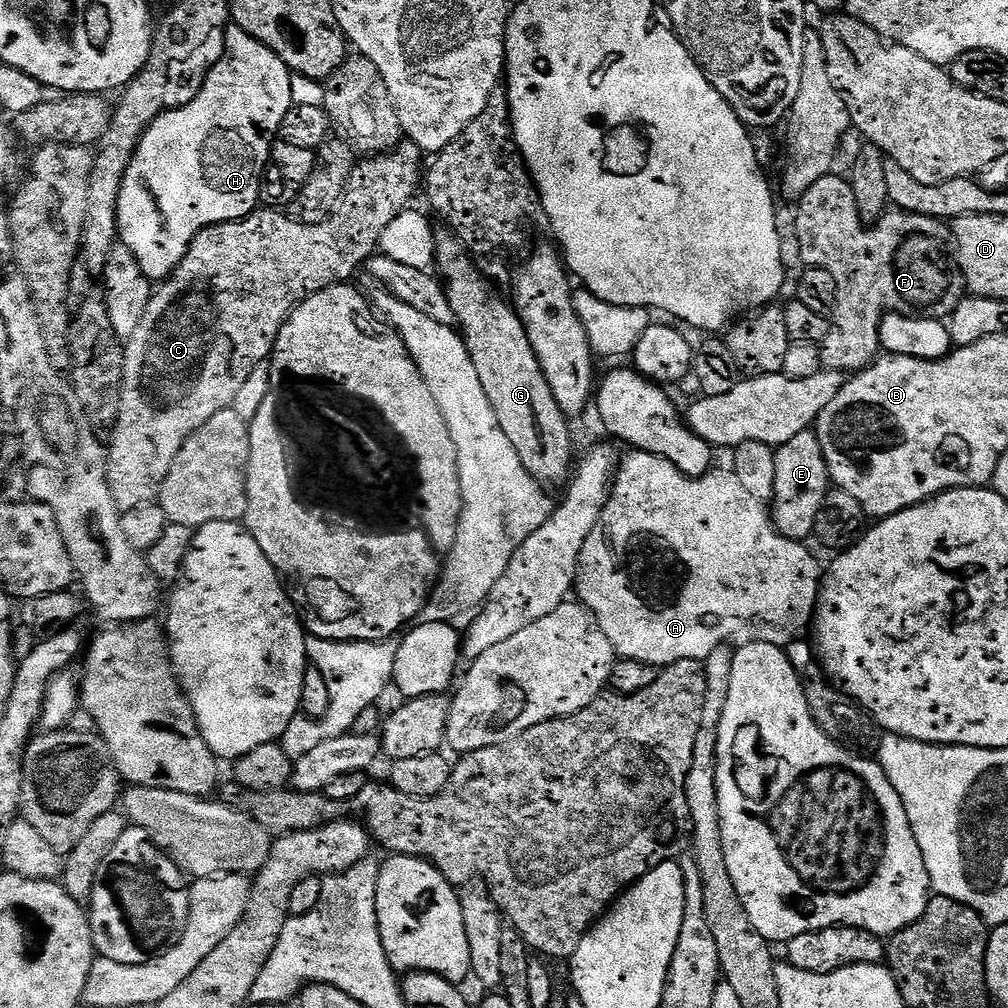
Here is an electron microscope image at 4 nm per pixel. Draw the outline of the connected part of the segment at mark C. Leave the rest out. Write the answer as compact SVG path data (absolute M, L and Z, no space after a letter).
M405 139L396 145L387 154L372 154L361 159L355 165L349 184L346 186L345 194L341 198L336 209L328 220L318 225L306 225L298 220L293 220L289 215L280 210L257 210L245 216L243 220L231 220L225 224L215 224L209 228L203 228L192 240L192 244L186 250L182 262L171 272L165 280L155 285L150 302L146 306L146 314L142 314L142 322L138 322L138 330L126 342L124 349L124 381L122 382L122 394L118 406L118 418L116 425L112 427L110 439L107 441L106 451L108 454L108 485L110 494L114 498L116 507L127 510L134 506L151 504L160 495L162 482L166 482L166 474L170 474L170 466L174 466L174 458L178 458L178 450L199 428L206 426L214 414L232 407L234 397L238 390L245 384L246 378L254 370L254 366L265 363L272 355L272 348L276 345L278 334L282 326L288 320L288 315L301 304L307 296L313 296L318 290L326 290L335 284L351 281L356 271L363 269L372 256L377 254L382 233L398 214L409 211L412 199L416 191L422 188L422 164L420 168L422 153L413 140Z

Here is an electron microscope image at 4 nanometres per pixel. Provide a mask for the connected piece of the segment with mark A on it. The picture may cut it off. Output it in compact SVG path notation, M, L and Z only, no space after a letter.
M635 450L627 454L629 456L625 460L623 457L619 461L614 483L608 493L608 501L604 503L594 530L590 530L590 538L586 538L582 546L580 571L576 573L575 587L579 603L592 611L592 615L615 646L617 657L657 666L667 666L683 660L702 662L713 650L729 642L736 646L766 642L784 648L795 640L802 639L807 632L809 635L822 591L820 564L812 557L807 543L786 538L772 525L772 518L765 501L754 498L754 494L749 494L742 487L742 482L738 482L735 472L731 470L725 470L725 472L713 470L707 472L705 476L687 476L678 466L674 466L674 462L661 456Z

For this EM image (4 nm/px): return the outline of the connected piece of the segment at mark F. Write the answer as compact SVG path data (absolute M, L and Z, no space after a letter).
M829 174L818 178L818 182L814 182L814 186L810 186L810 190L806 190L806 194L802 194L802 198L795 205L796 208L796 248L800 251L801 265L809 268L821 268L827 270L838 285L838 302L834 306L831 314L830 334L820 345L820 362L825 369L833 372L842 372L845 374L855 374L864 371L869 364L873 363L881 355L880 347L880 323L884 317L890 312L903 312L905 314L923 314L925 316L935 316L937 318L947 318L958 306L958 302L962 302L966 295L964 287L964 275L956 261L956 253L954 251L954 241L952 239L952 229L945 221L935 220L929 216L922 214L910 214L899 210L888 210L875 224L869 226L864 224L862 218L859 217L857 203L854 200L854 190L851 188L849 181L844 176L836 176L837 174Z

